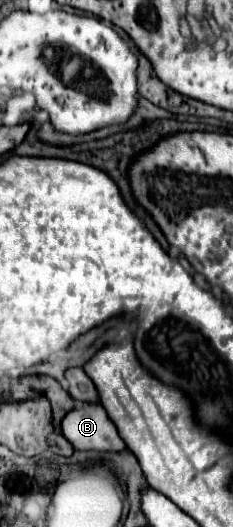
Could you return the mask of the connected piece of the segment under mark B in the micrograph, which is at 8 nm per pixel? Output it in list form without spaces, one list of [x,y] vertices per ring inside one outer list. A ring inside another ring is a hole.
[[[80,403],[68,411],[62,419],[62,433],[74,445],[74,449],[96,449],[96,451],[122,451],[124,441],[120,439],[116,425],[98,403]]]

